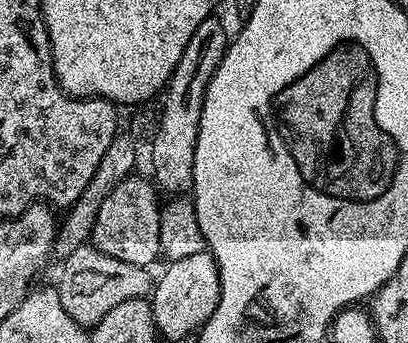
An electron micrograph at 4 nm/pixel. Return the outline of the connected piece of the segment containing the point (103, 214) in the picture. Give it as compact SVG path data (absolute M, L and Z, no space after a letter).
M139 174L128 176L101 202L90 243L101 250L101 254L109 254L109 258L121 258L121 262L133 262L142 268L151 266L161 256L161 200L158 198L150 179L142 180Z

